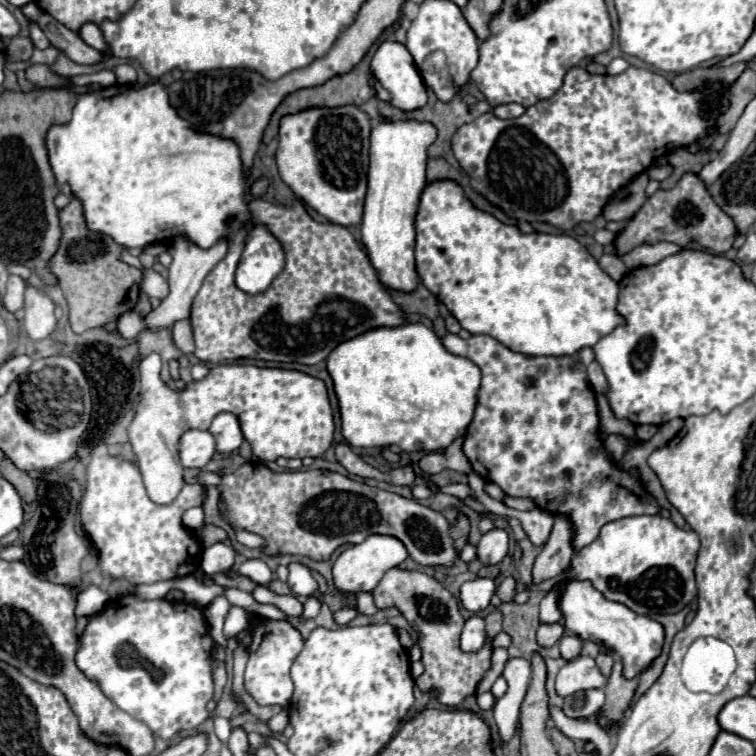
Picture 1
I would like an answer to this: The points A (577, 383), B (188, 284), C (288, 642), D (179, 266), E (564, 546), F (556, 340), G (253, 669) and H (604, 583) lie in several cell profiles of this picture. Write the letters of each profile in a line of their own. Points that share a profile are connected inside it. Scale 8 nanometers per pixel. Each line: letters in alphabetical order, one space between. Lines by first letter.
A
B D
C G
E
F
H

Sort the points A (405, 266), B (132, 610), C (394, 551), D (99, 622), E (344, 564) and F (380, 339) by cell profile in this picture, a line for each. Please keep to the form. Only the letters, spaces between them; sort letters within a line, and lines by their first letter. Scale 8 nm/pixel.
A
B D
C E
F

